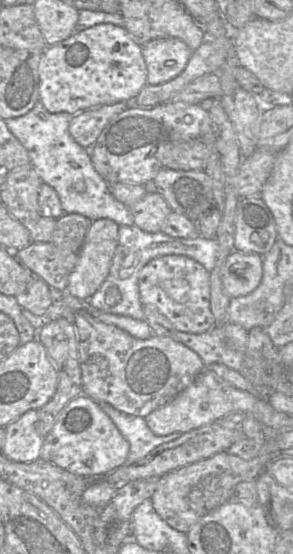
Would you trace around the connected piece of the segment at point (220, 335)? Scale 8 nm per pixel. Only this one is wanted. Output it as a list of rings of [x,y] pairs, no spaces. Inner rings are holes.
[[[227,322],[202,334],[179,331],[177,341],[197,353],[206,368],[220,363],[239,371],[248,345],[248,331],[238,324]]]

